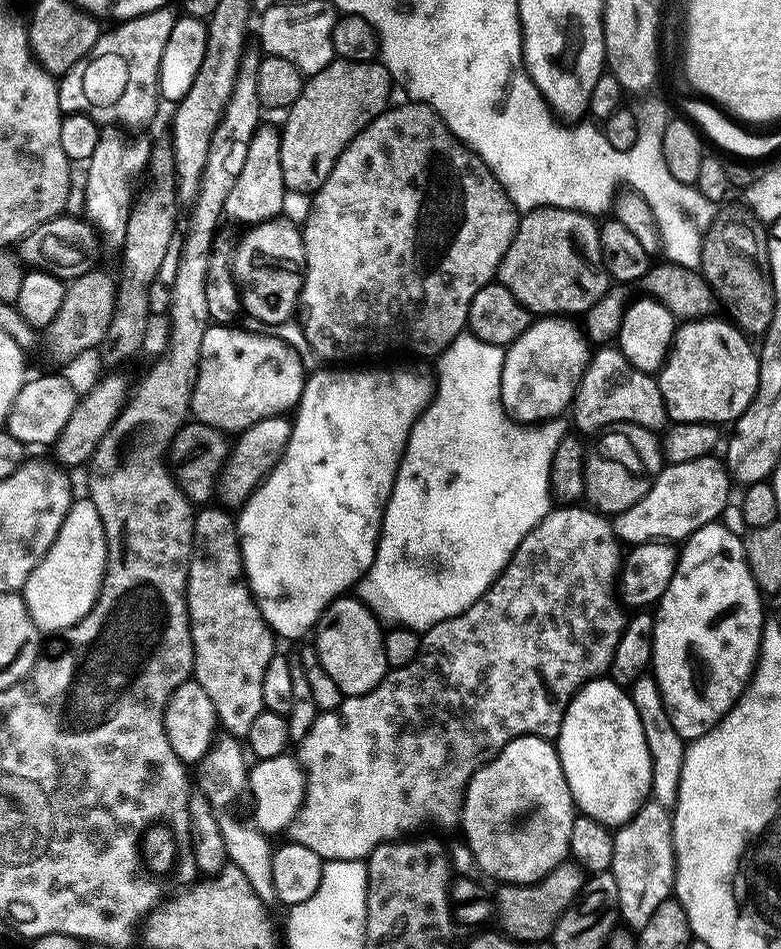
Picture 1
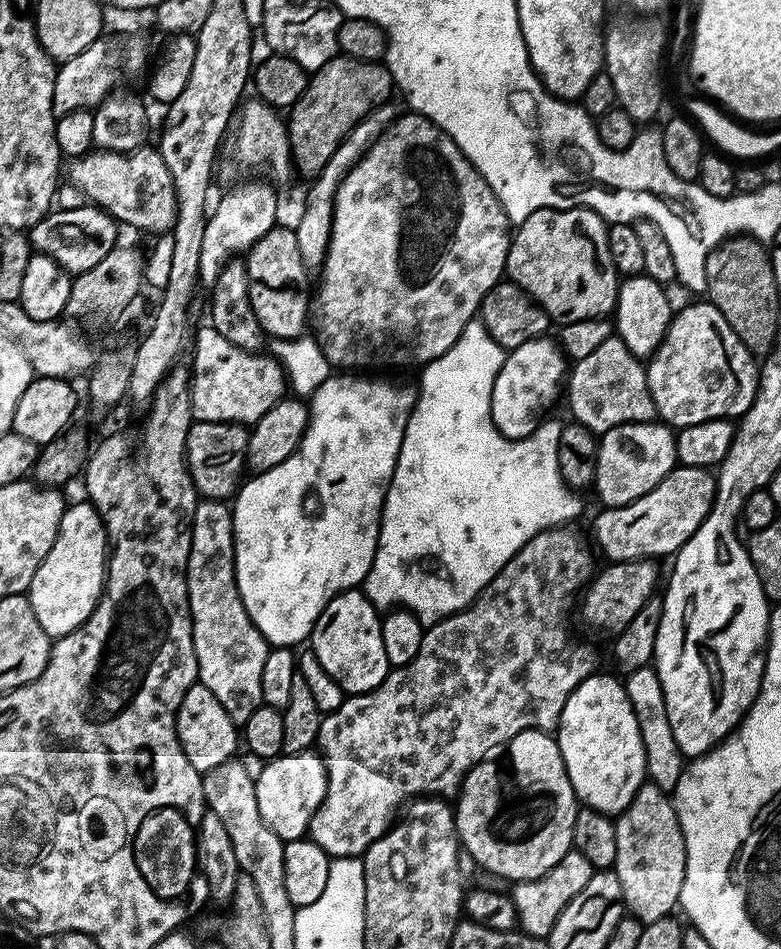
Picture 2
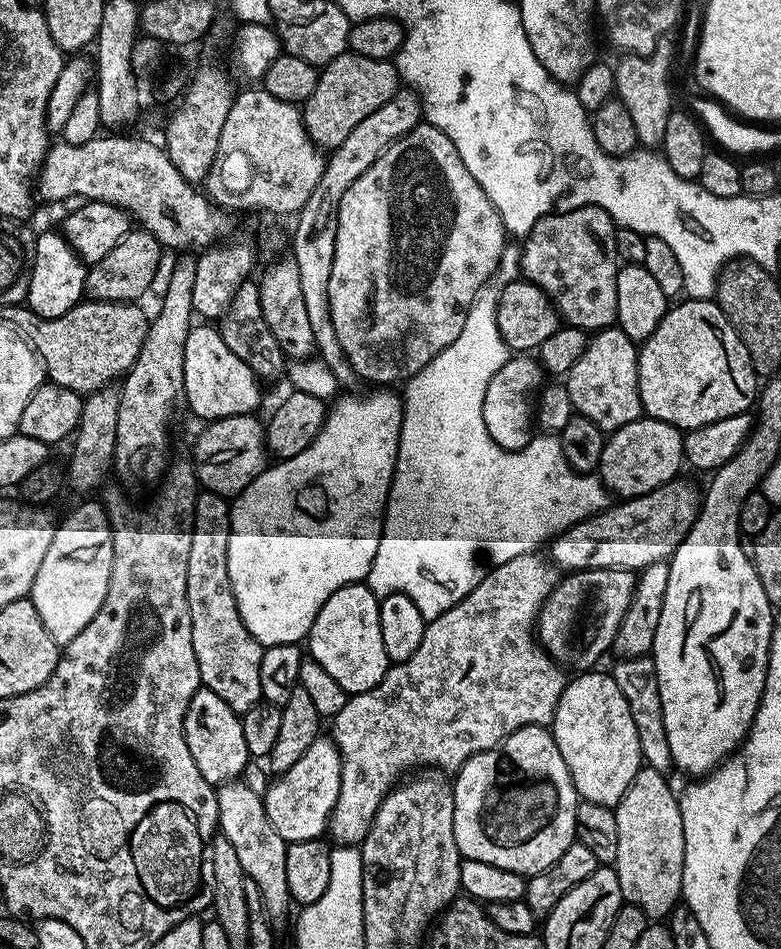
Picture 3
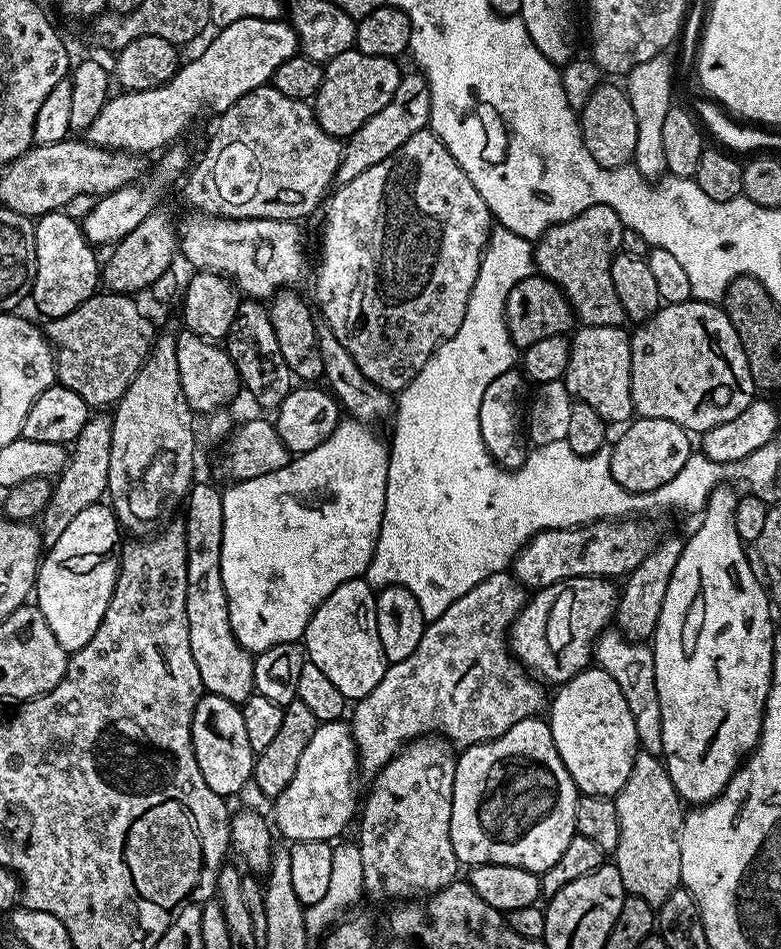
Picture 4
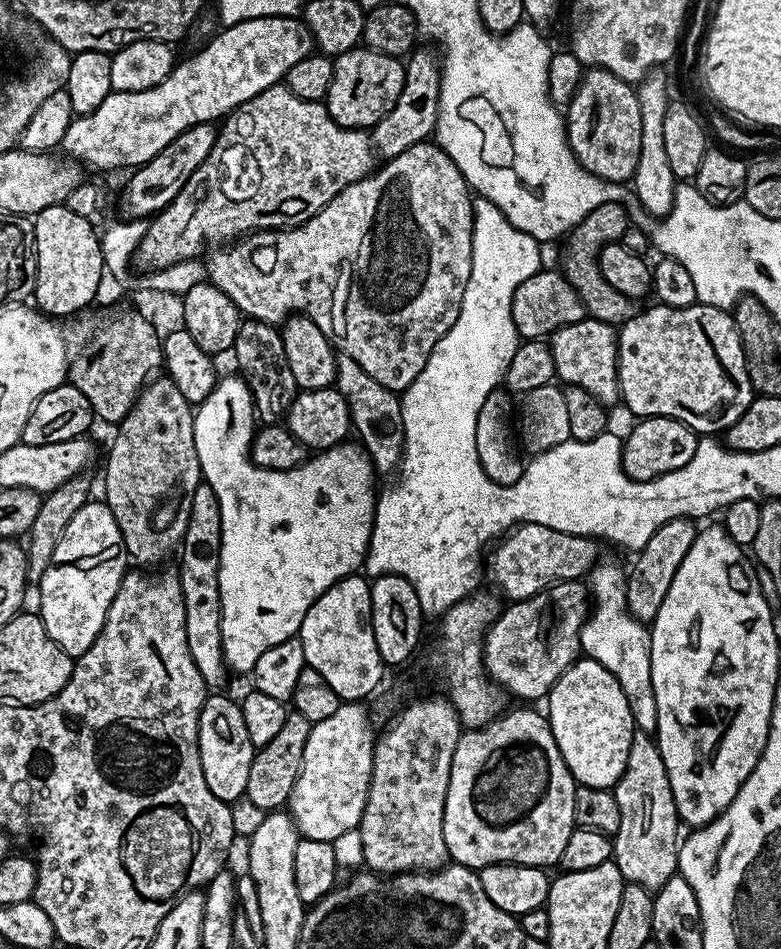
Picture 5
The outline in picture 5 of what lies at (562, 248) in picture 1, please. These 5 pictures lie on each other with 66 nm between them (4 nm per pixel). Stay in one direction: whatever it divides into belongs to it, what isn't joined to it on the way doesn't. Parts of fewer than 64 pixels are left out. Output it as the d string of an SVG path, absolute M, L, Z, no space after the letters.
M606 202L590 210L590 214L586 214L582 223L567 233L568 245L564 248L564 265L562 265L565 278L576 287L578 298L582 298L585 313L593 320L613 326L625 324L627 320L634 318L638 311L637 301L618 294L614 286L603 283L600 278L600 251L608 244L620 241L626 229L630 227L630 220L624 210L626 210L624 204L614 202Z

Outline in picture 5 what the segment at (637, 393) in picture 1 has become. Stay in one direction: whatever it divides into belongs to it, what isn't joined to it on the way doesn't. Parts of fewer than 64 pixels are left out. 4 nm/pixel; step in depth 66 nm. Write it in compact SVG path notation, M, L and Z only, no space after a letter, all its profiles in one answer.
M585 318L582 322L574 322L574 326L562 326L553 332L550 337L550 347L554 354L554 370L556 380L561 385L587 390L598 402L605 406L612 406L620 400L620 387L618 386L618 346L616 345L617 329L606 322L598 322Z

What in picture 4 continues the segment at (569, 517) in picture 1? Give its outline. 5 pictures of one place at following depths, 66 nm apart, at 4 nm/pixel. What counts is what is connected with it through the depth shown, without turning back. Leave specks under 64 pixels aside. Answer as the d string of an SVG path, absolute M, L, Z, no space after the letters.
M508 570L495 572L474 586L474 590L462 594L454 606L450 606L437 620L425 627L422 642L418 642L418 650L414 650L410 658L385 667L382 682L378 682L378 686L374 686L366 698L355 701L353 708L356 709L350 719L361 773L379 772L405 744L419 740L433 730L449 745L463 750L475 744L490 742L506 734L510 726L539 717L543 708L545 711L545 685L512 655L506 639L516 615L523 610L525 603L526 589L515 575Z

